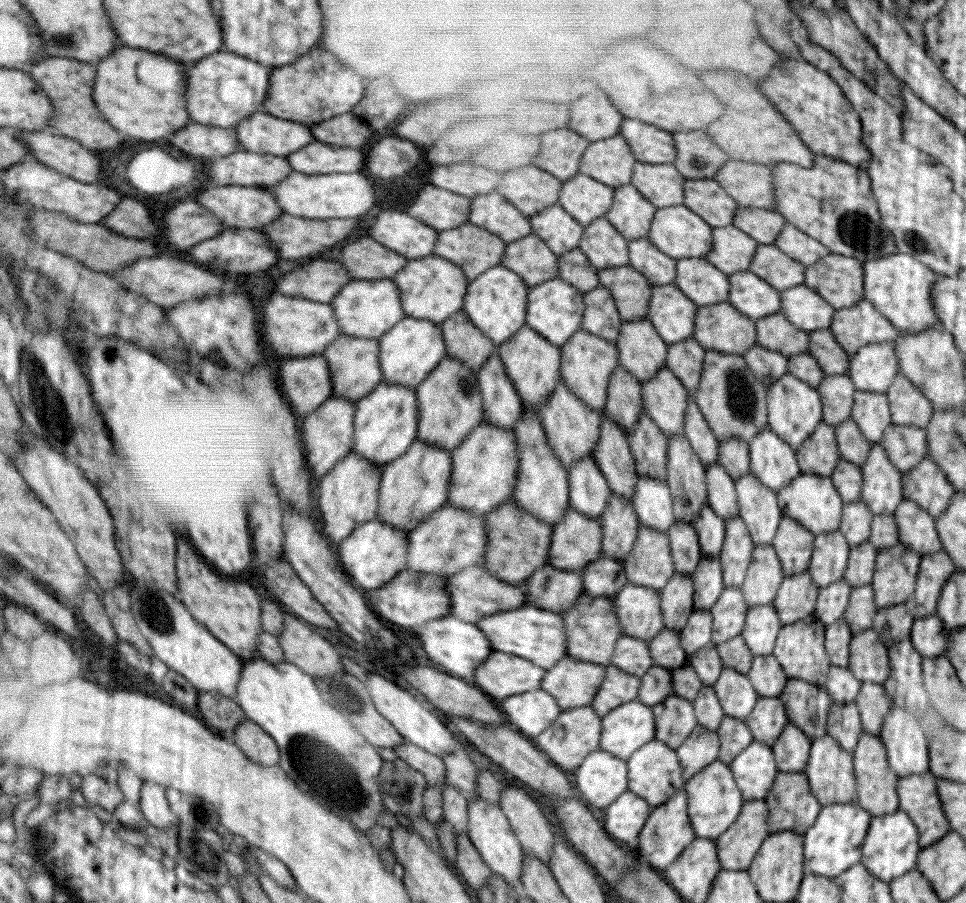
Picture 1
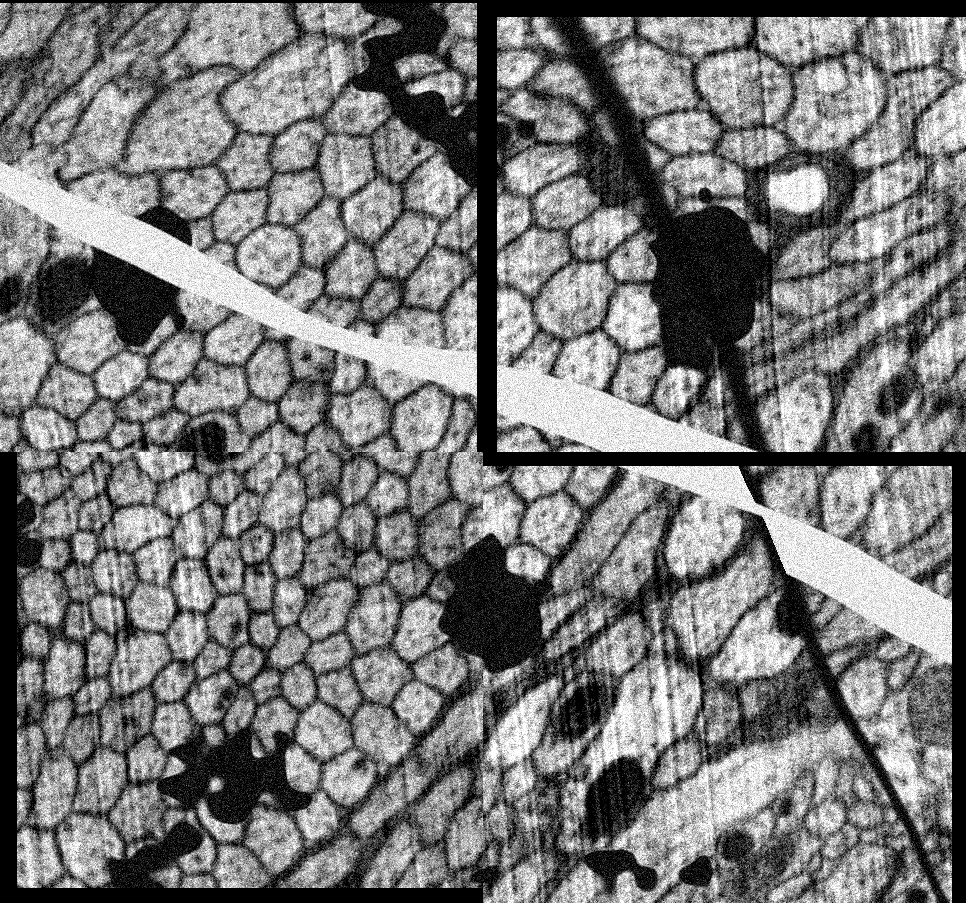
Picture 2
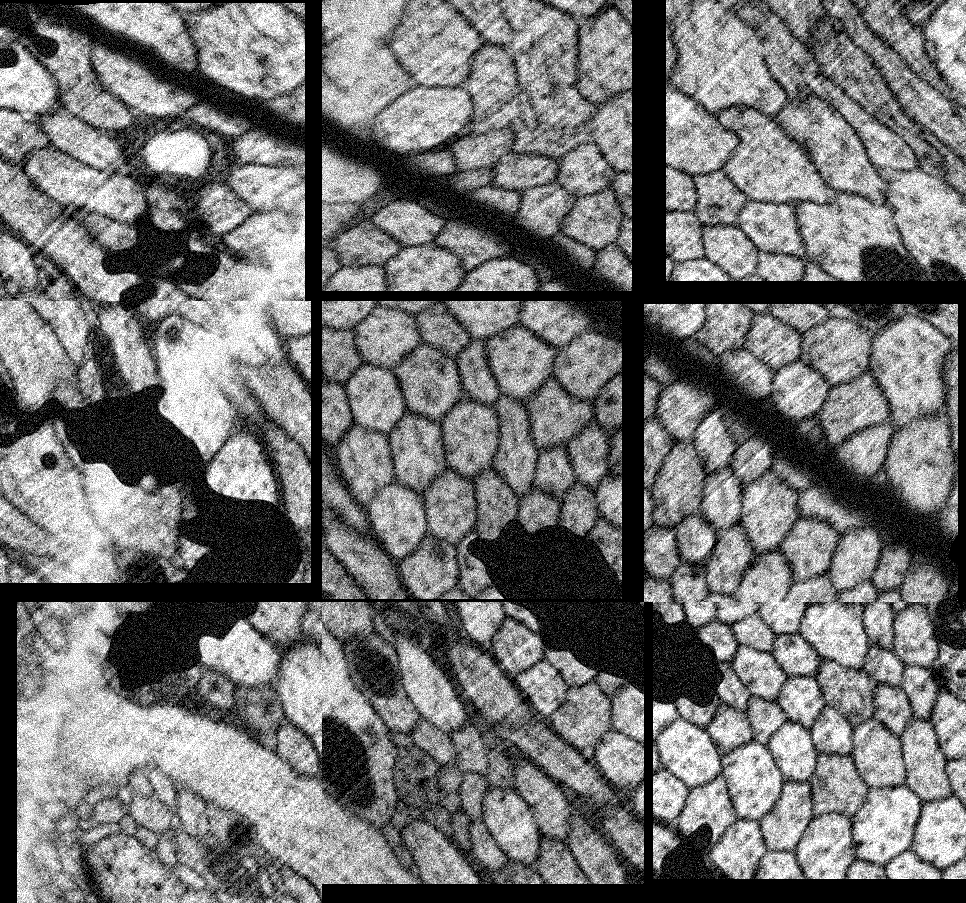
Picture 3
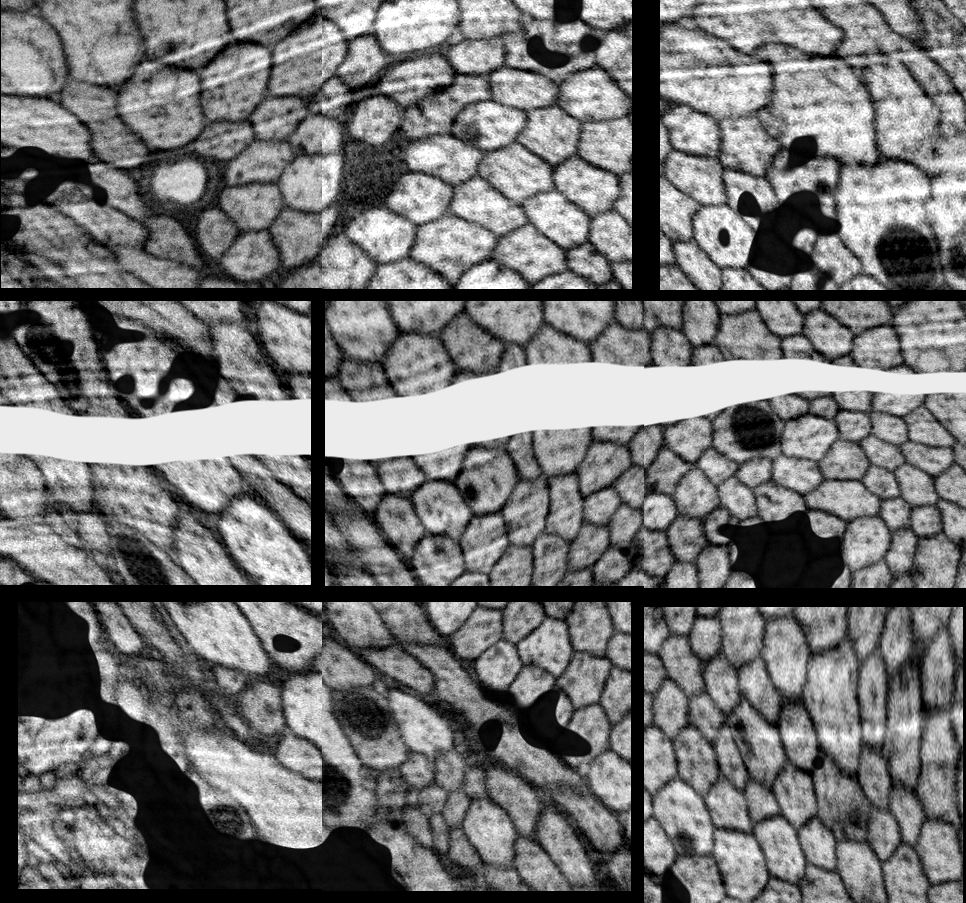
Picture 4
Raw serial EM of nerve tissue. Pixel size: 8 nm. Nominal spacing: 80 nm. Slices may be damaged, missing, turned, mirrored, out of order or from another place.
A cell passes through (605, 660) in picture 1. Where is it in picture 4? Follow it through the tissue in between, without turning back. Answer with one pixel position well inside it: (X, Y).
(589, 627)

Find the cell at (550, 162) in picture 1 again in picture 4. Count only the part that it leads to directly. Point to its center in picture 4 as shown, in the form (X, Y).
(551, 132)

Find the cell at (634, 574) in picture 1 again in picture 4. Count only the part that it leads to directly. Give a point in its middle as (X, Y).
(645, 550)

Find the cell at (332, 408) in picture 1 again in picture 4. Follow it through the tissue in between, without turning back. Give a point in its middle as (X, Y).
(396, 519)

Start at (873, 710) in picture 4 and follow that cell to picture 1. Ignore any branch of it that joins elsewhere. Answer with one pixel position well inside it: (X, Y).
(838, 637)

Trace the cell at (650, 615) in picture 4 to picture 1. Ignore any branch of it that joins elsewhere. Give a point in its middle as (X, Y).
(640, 617)

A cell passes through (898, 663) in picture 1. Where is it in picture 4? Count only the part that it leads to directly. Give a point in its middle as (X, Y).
(938, 762)

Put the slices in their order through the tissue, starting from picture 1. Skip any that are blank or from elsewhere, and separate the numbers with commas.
1, 3, 2, 4

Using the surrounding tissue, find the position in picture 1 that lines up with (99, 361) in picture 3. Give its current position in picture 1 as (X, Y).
(31, 373)

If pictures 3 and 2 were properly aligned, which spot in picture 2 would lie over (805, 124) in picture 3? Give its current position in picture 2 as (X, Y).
(147, 91)

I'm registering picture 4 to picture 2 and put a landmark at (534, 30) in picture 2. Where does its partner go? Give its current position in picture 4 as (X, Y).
(444, 22)

